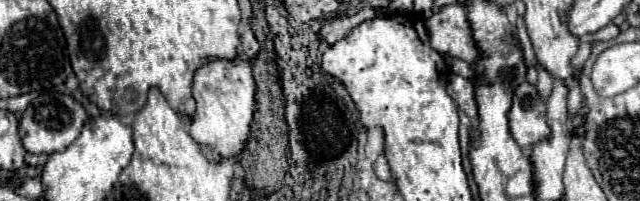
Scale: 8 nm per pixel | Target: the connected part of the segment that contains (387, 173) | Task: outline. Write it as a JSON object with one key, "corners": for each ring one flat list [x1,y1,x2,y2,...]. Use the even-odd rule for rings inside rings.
{"corners":[[381,152,377,162,375,162,375,174,381,178,381,180,389,180,391,178,391,168,389,168,389,162,387,162,387,156]]}

